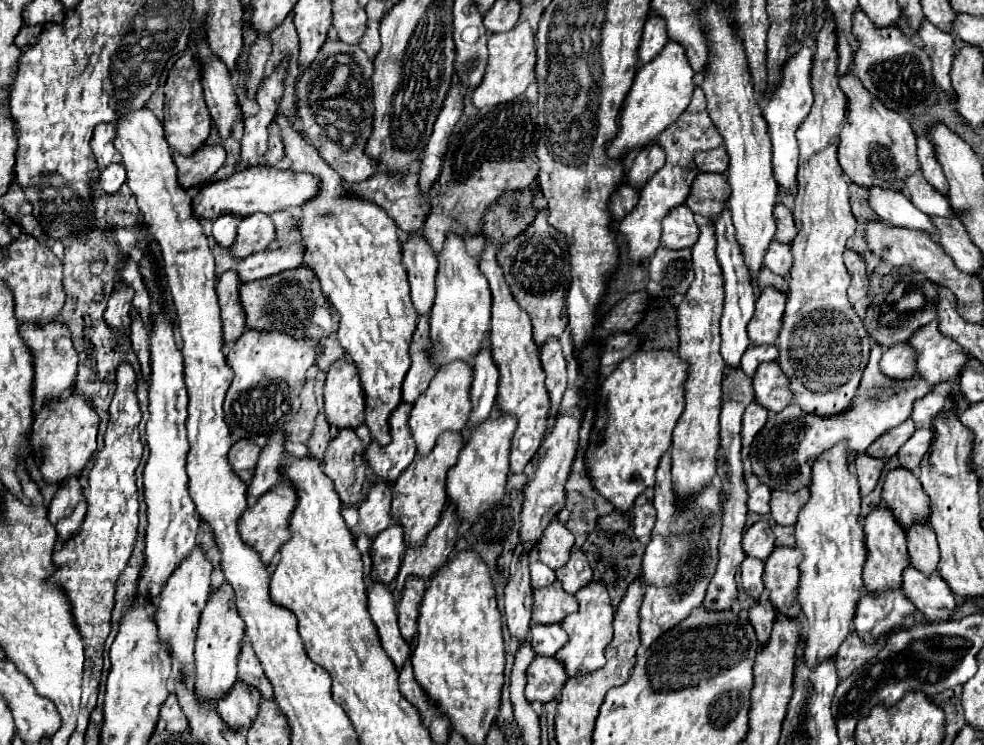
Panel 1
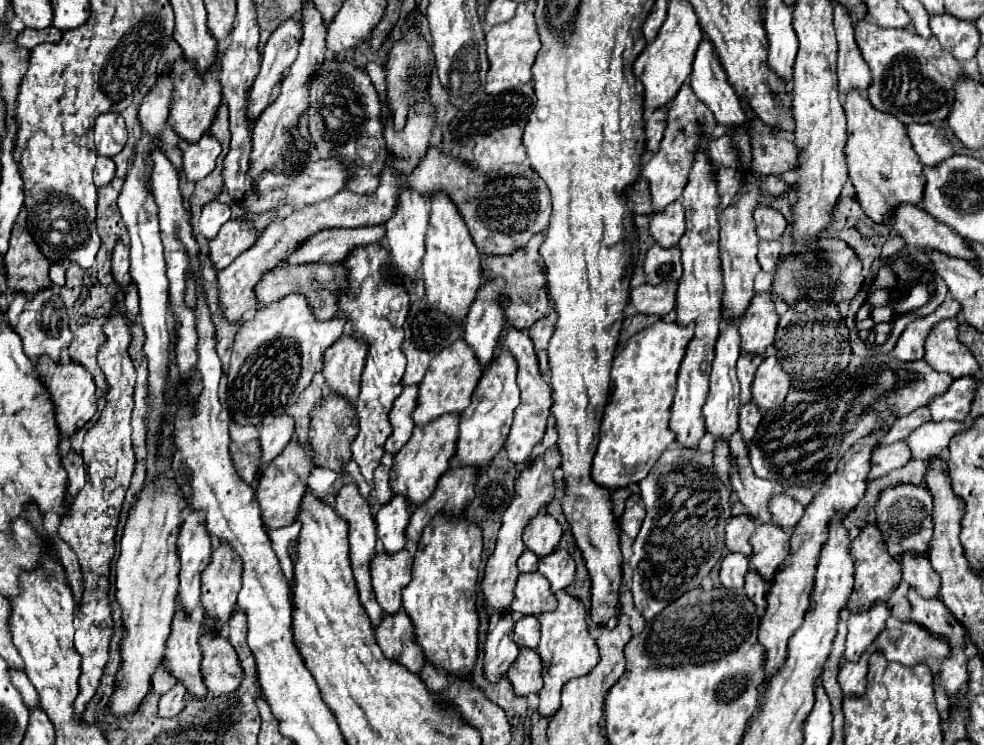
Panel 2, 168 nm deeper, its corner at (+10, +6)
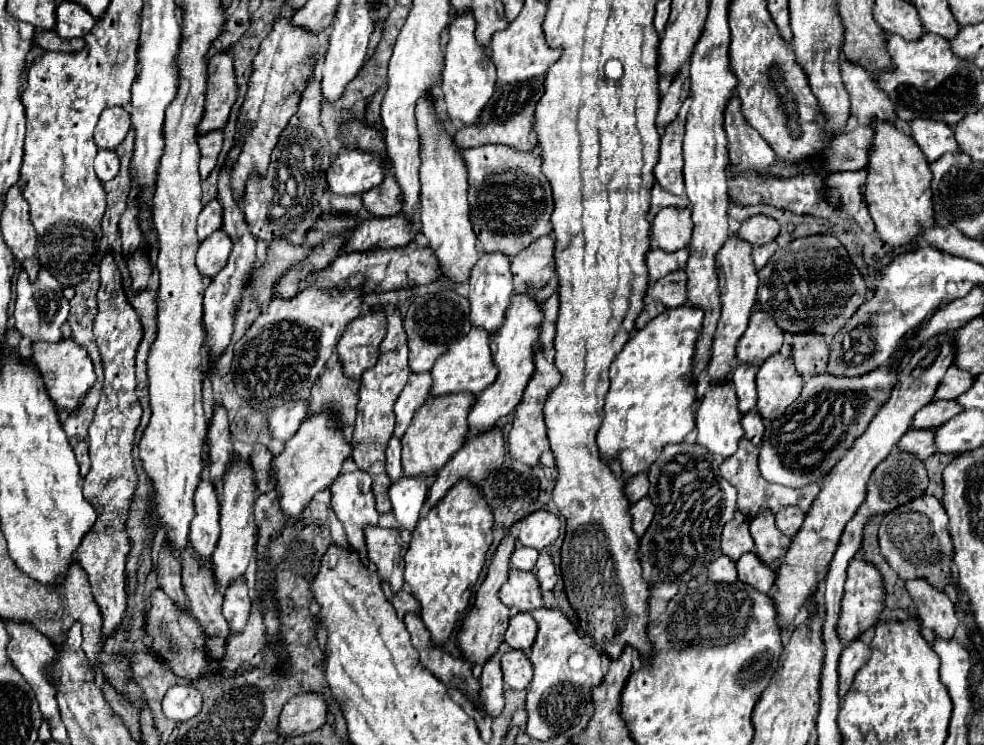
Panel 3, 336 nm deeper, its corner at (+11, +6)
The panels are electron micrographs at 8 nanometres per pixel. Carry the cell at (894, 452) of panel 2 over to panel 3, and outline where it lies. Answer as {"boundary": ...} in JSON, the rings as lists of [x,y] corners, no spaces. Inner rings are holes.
{"boundary":[[[910,428],[898,442],[898,450],[914,452],[922,460],[932,456],[936,452],[934,450],[934,430],[912,430]]]}

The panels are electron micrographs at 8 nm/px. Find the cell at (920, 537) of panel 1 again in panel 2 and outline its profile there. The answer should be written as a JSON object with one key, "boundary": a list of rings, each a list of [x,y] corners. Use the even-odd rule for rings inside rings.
{"boundary":[[[903,554],[903,580],[917,588],[923,598],[937,598],[939,596],[939,576],[933,570],[929,558],[925,554]]]}

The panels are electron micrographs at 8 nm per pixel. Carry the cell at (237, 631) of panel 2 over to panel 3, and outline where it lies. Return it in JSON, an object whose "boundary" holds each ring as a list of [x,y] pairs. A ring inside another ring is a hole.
{"boundary":[[[246,580],[232,582],[230,590],[224,592],[224,618],[234,632],[242,632],[248,620],[252,600],[246,586]]]}

